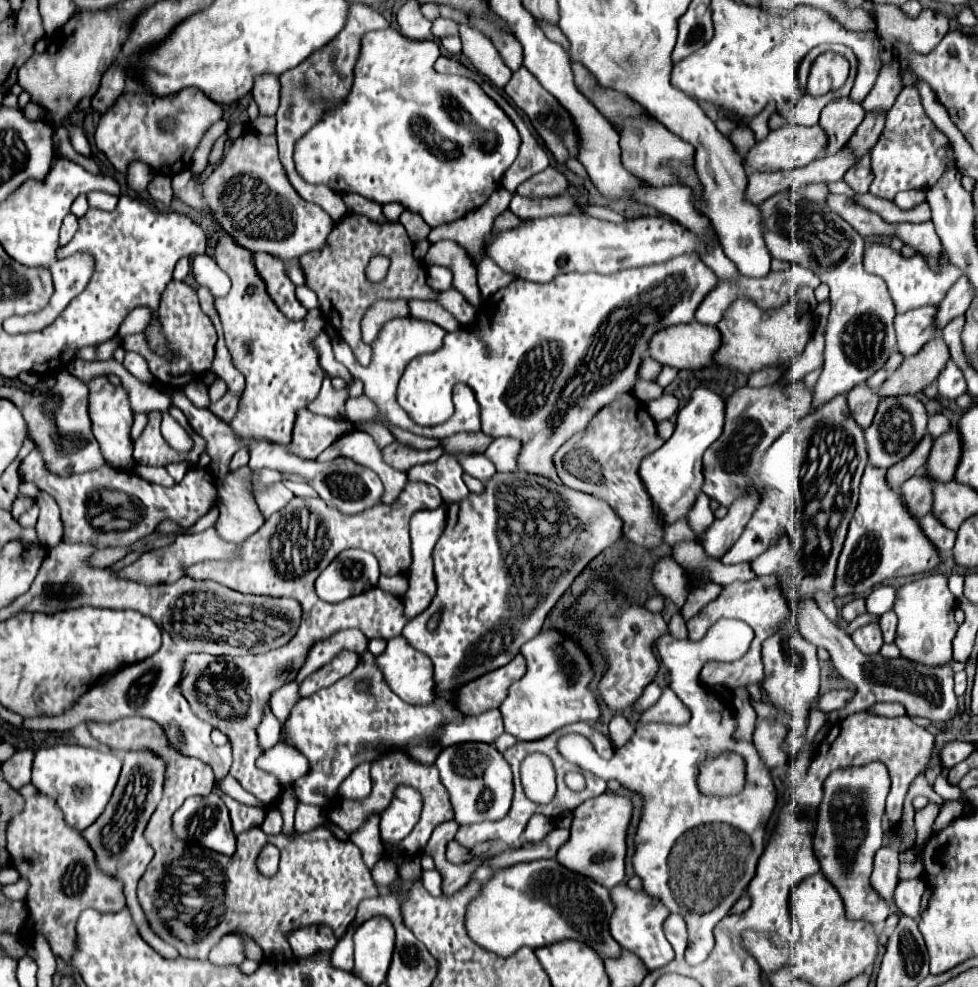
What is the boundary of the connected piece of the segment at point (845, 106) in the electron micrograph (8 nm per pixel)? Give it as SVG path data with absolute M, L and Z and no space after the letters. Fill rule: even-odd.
M841 97L825 105L819 123L829 135L827 153L835 153L839 147L843 147L849 141L851 133L857 129L857 125L863 121L863 117L865 109L861 107L861 103L849 97Z

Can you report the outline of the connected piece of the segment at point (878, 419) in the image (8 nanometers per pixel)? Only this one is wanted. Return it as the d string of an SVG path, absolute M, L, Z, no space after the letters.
M915 395L883 397L873 423L865 429L869 461L875 467L889 469L897 461L905 459L925 433L927 433L927 411L925 411L925 405Z

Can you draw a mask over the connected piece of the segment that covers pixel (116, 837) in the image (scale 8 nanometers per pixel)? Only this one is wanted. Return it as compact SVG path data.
M129 751L125 753L125 763L117 781L117 787L105 807L105 811L99 815L99 819L87 827L83 831L83 837L89 839L95 857L99 859L99 867L103 867L105 871L109 871L109 875L115 875L119 879L123 879L125 883L125 897L127 897L127 909L131 911L131 917L139 929L141 939L153 947L161 957L165 959L177 959L179 953L175 947L167 945L165 941L161 941L149 927L143 909L139 907L135 889L137 889L137 881L141 879L141 875L145 873L151 857L153 857L153 847L147 843L145 839L145 829L147 823L153 815L153 811L157 809L161 797L163 797L163 783L165 783L165 771L167 771L167 763L163 759L159 759L155 753L151 751Z

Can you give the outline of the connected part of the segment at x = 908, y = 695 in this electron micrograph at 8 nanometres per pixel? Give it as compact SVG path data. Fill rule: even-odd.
M809 605L809 609L795 609L795 621L799 625L801 635L809 643L829 651L831 661L833 661L835 669L839 671L839 675L857 687L857 695L855 695L857 699L851 701L847 707L830 713L825 713L817 708L812 708L813 710L810 711L805 735L807 744L799 752L796 761L789 767L794 770L793 797L797 797L797 787L807 777L813 755L817 751L817 748L813 749L810 746L810 742L826 721L829 720L831 723L837 723L837 721L845 719L847 715L857 713L857 711L865 711L873 703L879 703L879 701L901 703L907 709L907 715L911 715L911 717L927 717L933 723L945 723L945 721L949 721L957 713L957 697L955 697L955 691L953 691L953 671L951 671L951 665L935 667L933 669L933 667L919 667L919 663L911 663L911 661L907 661L903 657L885 659L879 653L877 655L865 655L865 653L861 653L855 647L855 643L845 633L845 629L839 629L837 625L833 625L823 615L823 611L817 605Z

